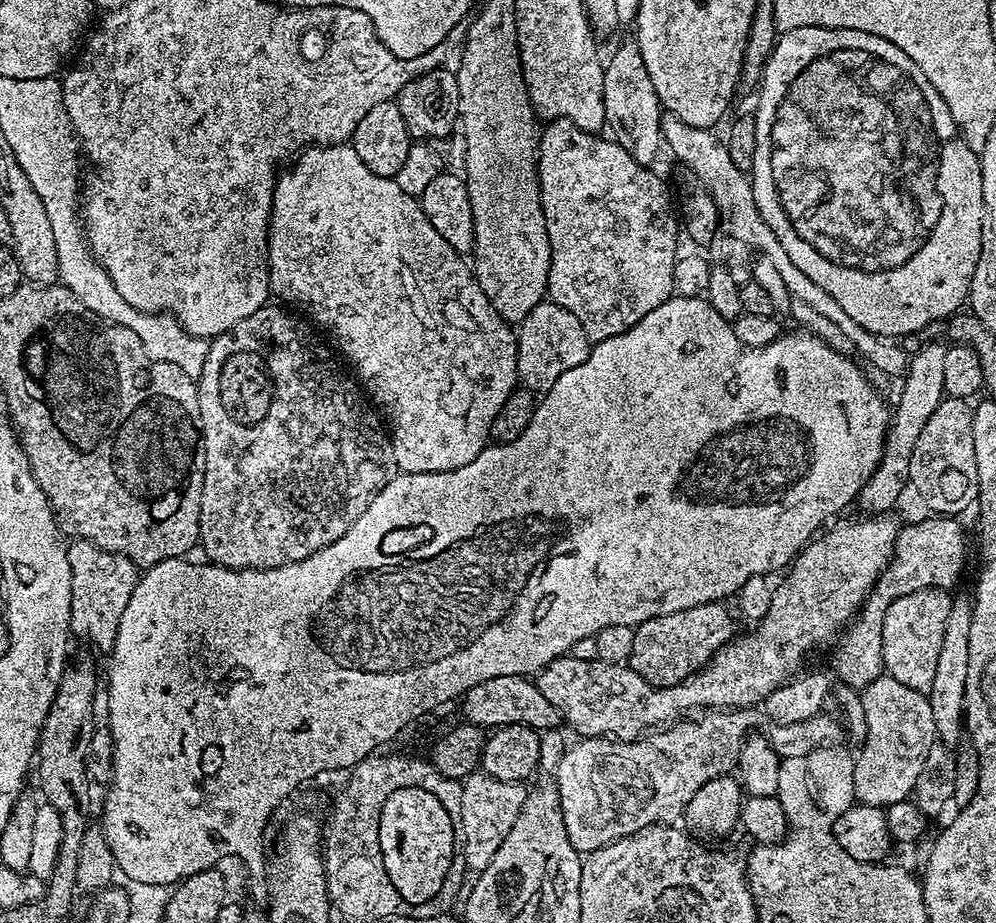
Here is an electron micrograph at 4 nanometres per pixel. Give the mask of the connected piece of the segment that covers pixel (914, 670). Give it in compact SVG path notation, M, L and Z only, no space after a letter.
M919 588L914 594L898 598L890 610L886 610L886 618L882 622L884 672L902 682L902 686L928 692L937 669L951 602L952 596L945 589Z

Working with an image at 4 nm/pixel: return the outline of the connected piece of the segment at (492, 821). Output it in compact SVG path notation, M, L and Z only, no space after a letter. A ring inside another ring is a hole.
M482 770L467 777L462 787L464 789L460 792L460 816L458 812L462 853L467 867L478 874L488 865L490 858L494 858L498 846L502 846L506 839L506 834L510 834L510 826L514 826L514 818L518 818L528 797L528 788L520 782L502 782L493 776L487 776Z

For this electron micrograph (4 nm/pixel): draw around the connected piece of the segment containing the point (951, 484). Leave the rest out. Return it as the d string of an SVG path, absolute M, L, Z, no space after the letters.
M949 396L940 401L938 410L930 414L918 442L914 442L914 454L910 454L910 484L920 495L922 503L932 514L959 517L980 498L978 490L978 461L974 458L973 405L968 400Z

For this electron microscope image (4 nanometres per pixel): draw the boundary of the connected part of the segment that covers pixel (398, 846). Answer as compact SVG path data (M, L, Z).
M428 786L394 790L386 798L378 822L378 842L386 874L390 874L394 890L412 905L430 902L438 894L458 848L453 813L451 816L447 806L431 791L435 792Z

